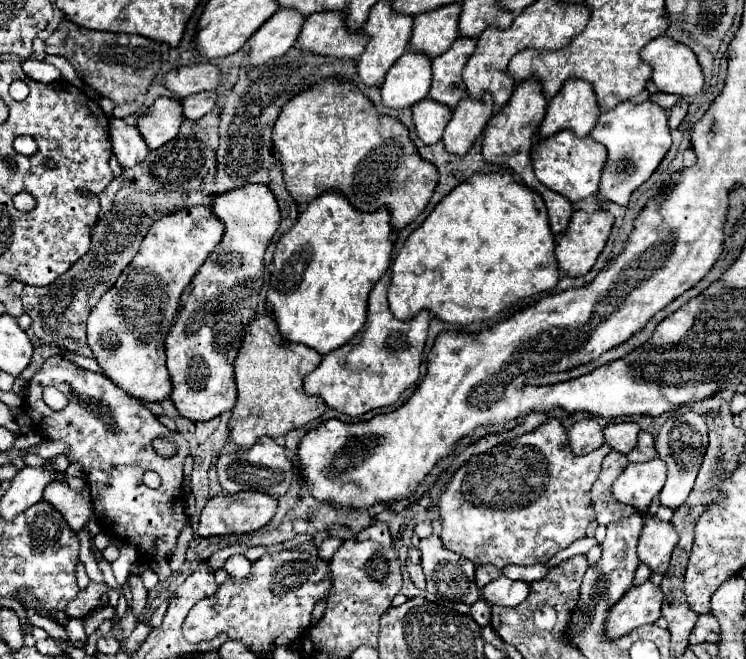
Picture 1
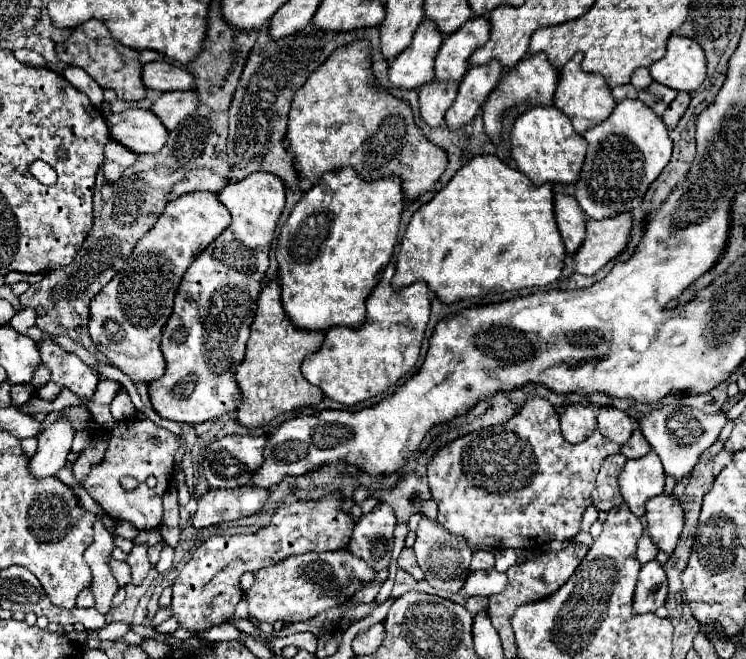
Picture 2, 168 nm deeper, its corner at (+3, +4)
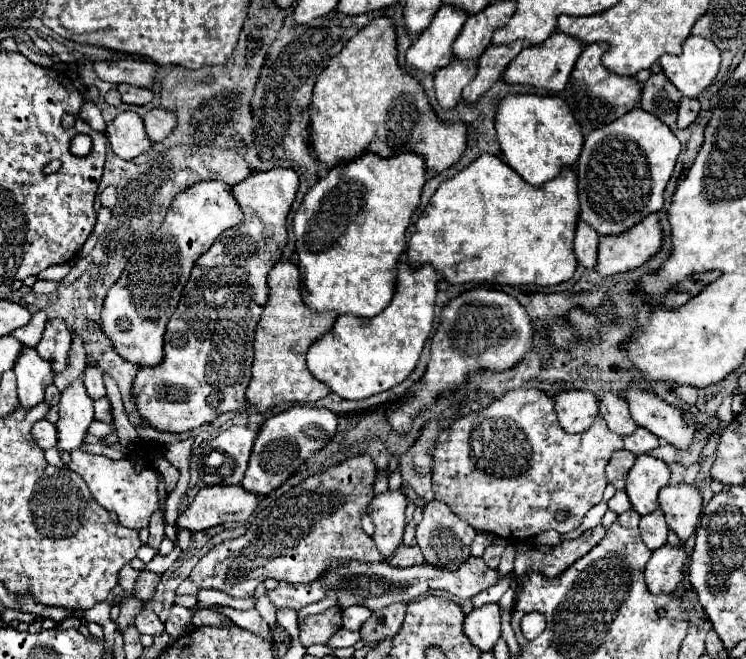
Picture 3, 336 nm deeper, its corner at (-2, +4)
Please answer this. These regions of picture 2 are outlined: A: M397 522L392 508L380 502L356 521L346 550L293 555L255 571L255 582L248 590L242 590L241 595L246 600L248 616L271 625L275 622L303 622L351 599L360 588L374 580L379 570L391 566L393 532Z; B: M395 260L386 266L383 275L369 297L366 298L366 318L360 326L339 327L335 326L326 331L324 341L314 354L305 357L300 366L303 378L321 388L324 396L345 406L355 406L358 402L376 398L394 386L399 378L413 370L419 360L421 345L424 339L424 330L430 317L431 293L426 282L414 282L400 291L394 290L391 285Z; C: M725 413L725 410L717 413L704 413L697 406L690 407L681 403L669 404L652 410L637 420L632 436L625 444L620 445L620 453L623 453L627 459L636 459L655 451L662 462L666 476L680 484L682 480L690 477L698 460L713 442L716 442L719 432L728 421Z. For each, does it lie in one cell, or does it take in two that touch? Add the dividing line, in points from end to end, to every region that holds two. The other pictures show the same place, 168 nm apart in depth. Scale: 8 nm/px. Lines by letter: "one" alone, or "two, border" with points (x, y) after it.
A: two, border (345, 551), (349, 551), (362, 559), (375, 573)
B: one
C: two, border (636, 426), (640, 429), (641, 434), (652, 450)

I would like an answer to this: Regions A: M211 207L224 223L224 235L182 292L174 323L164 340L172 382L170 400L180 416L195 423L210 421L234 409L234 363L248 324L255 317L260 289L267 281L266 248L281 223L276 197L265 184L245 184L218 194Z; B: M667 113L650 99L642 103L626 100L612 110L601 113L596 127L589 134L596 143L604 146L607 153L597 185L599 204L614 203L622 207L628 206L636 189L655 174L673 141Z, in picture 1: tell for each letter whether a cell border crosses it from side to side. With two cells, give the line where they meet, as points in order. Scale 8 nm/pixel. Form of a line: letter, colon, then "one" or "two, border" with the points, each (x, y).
A: one
B: one

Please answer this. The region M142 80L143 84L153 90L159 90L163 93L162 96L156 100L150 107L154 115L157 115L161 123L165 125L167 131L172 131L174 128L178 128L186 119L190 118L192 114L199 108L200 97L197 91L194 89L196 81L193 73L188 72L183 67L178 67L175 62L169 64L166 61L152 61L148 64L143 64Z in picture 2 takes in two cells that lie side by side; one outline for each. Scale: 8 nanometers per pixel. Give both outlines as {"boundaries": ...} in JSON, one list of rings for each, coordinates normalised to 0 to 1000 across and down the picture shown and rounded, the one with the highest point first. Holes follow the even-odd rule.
{"boundaries":[[[[204,93],[192,97],[192,127],[205,137],[220,140],[260,137],[263,123],[259,111],[245,102],[239,102],[235,94]]],[[[264,138],[220,140],[201,162],[224,199],[239,194],[267,164],[268,147]]]]}

